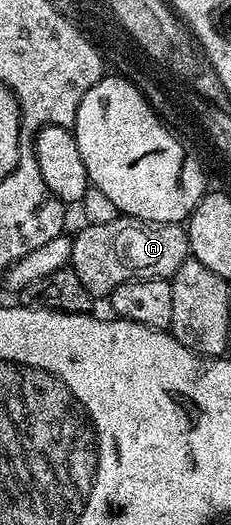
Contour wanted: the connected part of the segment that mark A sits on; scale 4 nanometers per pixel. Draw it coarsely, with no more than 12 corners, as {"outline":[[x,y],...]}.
{"outline":[[119,215],[72,236],[91,297],[164,280],[190,256],[182,224]]}

